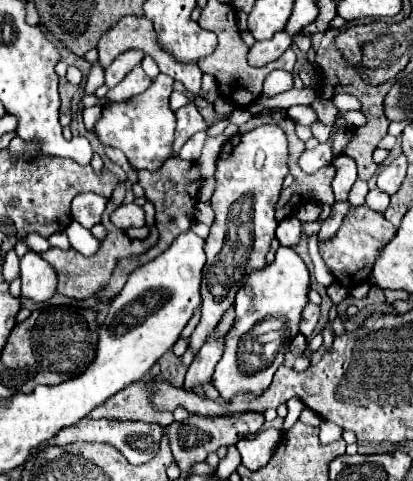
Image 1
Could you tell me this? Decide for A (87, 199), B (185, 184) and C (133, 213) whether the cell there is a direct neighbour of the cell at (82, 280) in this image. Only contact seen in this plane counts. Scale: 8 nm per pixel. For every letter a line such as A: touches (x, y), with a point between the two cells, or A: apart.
A: touches (103, 211)
B: touches (157, 239)
C: touches (113, 223)

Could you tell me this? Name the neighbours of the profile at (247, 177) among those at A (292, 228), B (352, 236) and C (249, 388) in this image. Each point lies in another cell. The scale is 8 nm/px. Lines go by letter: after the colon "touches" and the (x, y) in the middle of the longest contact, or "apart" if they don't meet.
A: touches (275, 229)
B: apart
C: touches (245, 282)

